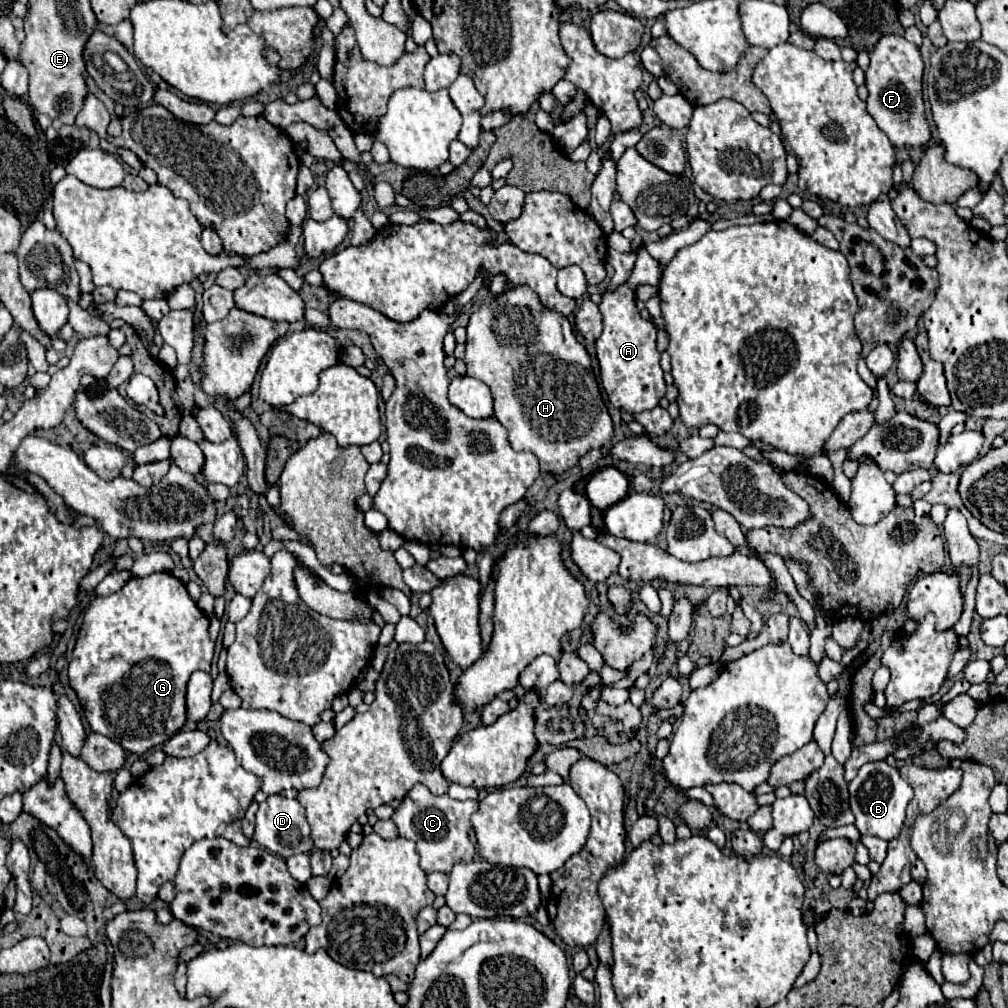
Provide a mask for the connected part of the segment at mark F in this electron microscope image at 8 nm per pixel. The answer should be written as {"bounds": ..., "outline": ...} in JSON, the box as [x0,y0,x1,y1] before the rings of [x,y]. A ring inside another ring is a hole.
{"bounds":[866,35,930,149],"outline":[[[900,35],[882,37],[870,53],[870,67],[866,71],[870,95],[866,99],[866,109],[874,117],[876,125],[888,135],[892,145],[900,149],[924,149],[930,139],[922,101],[922,69],[924,63],[920,49]]]}

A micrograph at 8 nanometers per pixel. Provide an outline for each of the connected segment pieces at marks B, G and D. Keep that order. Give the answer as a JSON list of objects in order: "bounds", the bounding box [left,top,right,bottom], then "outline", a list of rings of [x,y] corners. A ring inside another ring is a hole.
[{"bounds":[850,761,914,841],"outline":[[[886,761],[866,763],[858,771],[858,775],[850,781],[850,809],[856,817],[854,825],[862,835],[874,835],[884,841],[892,841],[898,837],[902,829],[906,807],[912,797],[914,797],[914,791],[900,777],[898,769],[890,767]]]},{"bounds":[68,573,214,755],"outline":[[[172,573],[132,577],[120,591],[108,597],[94,597],[84,615],[76,643],[68,665],[68,677],[70,687],[84,707],[90,729],[136,755],[162,745],[180,731],[186,723],[186,683],[194,671],[210,671],[214,655],[206,613],[198,609],[186,591],[186,585]]]},{"bounds":[254,795,312,859],"outline":[[[270,795],[264,803],[260,803],[260,809],[256,813],[256,833],[254,841],[280,855],[282,859],[288,859],[296,853],[310,853],[312,851],[312,835],[310,835],[310,825],[306,821],[306,811],[298,803],[298,799],[288,799],[284,795]]]}]

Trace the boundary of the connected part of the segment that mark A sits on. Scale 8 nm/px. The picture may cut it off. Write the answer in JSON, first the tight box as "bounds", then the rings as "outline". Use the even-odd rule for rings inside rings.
{"bounds":[596,245,666,413],"outline":[[[644,245],[637,250],[636,265],[626,285],[618,287],[614,293],[604,293],[604,299],[600,303],[600,313],[604,315],[604,331],[596,341],[602,385],[608,393],[608,399],[614,407],[626,409],[628,413],[652,409],[666,395],[664,371],[660,367],[660,353],[656,349],[656,329],[650,321],[640,317],[634,297],[634,289],[638,285],[648,283],[656,287],[662,277],[658,261],[652,259],[642,246]]]}

